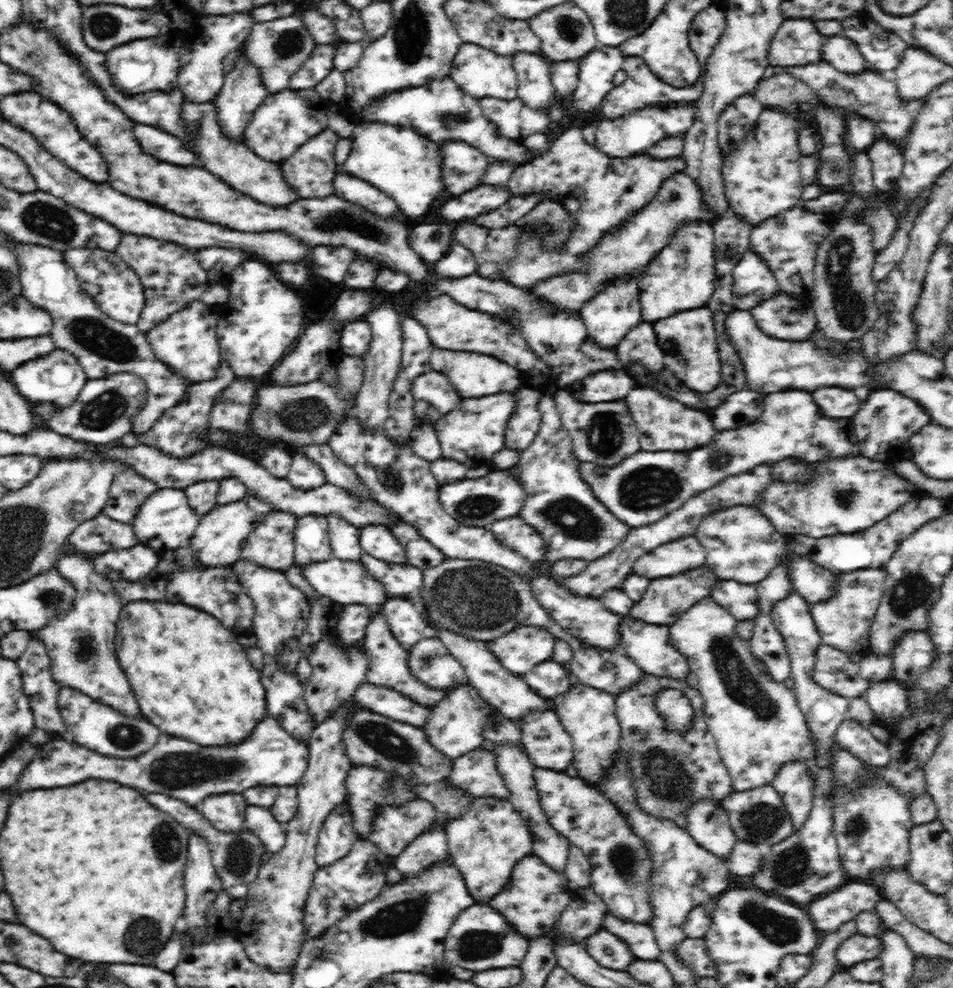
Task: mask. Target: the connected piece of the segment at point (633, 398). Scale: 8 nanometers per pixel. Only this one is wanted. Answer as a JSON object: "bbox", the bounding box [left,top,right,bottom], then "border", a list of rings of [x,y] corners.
{"bbox":[624,385,718,452],"border":[[[638,385],[624,401],[635,421],[640,436],[640,449],[647,452],[685,452],[708,445],[718,431],[706,412],[687,407],[677,400],[666,398],[650,386]]]}

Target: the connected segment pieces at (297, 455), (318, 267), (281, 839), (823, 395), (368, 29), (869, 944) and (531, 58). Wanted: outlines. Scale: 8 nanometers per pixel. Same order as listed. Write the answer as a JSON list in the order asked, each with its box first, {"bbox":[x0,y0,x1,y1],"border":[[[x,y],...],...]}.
[{"bbox":[286,451,327,491],"border":[[[294,451],[291,469],[286,480],[293,488],[306,491],[315,490],[327,482],[324,471],[320,470],[316,462],[310,461],[298,451]]]},{"bbox":[309,246,360,282],"border":[[[315,246],[309,254],[312,270],[330,282],[342,282],[349,266],[360,255],[345,246]]]},{"bbox":[245,805,285,853],"border":[[[247,805],[245,810],[246,828],[263,842],[266,850],[276,853],[285,844],[285,827],[279,823],[270,809]]]},{"bbox":[811,387,860,417],"border":[[[822,387],[812,391],[811,395],[826,417],[854,417],[860,406],[853,389]]]},{"bbox":[360,1,393,45],"border":[[[372,1],[360,10],[360,15],[366,33],[364,44],[367,45],[384,36],[386,30],[390,28],[393,20],[391,2]]]},{"bbox":[836,932,881,968],"border":[[[857,932],[836,950],[836,959],[840,966],[849,968],[857,963],[878,958],[881,950],[879,937],[866,937]]]},{"bbox":[513,52,556,107],"border":[[[514,52],[513,67],[517,75],[517,96],[530,107],[545,107],[556,100],[556,92],[551,82],[551,64],[544,56],[532,52]]]}]

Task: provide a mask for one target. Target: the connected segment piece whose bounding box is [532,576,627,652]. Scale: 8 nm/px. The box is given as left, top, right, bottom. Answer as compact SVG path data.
M534 576L534 595L540 600L540 605L548 609L548 613L558 621L560 628L580 639L586 645L596 647L596 650L622 651L622 622L626 616L610 612L604 608L602 601L589 596L574 596L564 587L555 586L547 576Z

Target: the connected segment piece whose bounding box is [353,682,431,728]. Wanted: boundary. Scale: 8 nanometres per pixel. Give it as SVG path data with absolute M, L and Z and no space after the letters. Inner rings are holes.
M368 682L361 684L354 691L353 701L360 704L366 711L420 728L428 724L431 716L429 707L413 703L398 691L386 687L374 687Z

